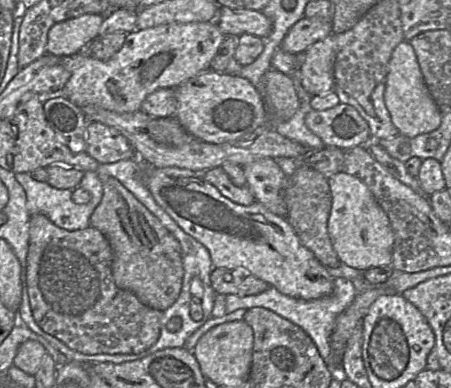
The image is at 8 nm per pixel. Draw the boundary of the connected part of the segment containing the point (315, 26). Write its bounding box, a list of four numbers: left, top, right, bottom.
[280,16,332,54]

